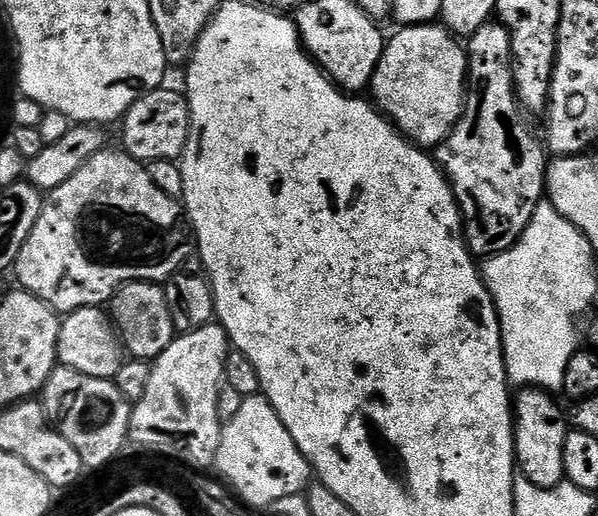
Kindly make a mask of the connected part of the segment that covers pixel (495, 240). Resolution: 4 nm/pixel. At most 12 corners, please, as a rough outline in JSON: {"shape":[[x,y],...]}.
{"shape":[[510,31],[464,47],[466,110],[438,145],[475,257],[511,248],[548,155],[514,90]]}

